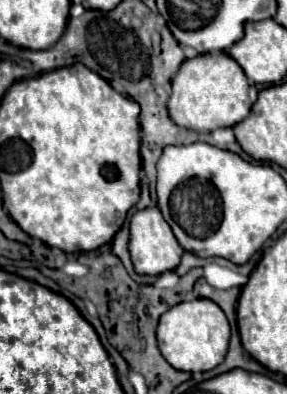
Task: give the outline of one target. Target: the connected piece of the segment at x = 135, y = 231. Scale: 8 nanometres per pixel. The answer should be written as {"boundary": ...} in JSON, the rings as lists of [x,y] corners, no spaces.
{"boundary":[[[147,207],[143,211],[137,211],[129,221],[129,253],[131,253],[135,273],[161,275],[165,271],[173,271],[179,265],[183,247],[177,243],[173,231],[167,225],[167,221],[163,219],[161,211],[157,207]]]}

